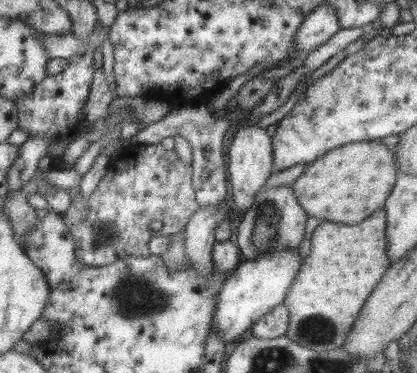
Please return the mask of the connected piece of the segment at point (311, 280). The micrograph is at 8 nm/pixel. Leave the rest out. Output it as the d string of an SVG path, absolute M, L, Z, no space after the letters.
M379 207L353 225L320 221L311 233L309 253L282 300L288 310L287 338L315 352L342 346L369 292L389 266L384 241L386 216Z

